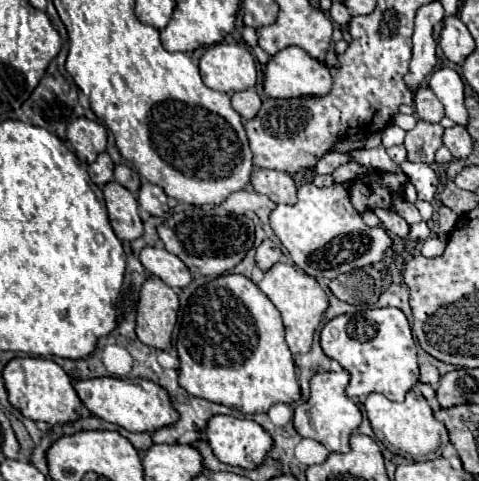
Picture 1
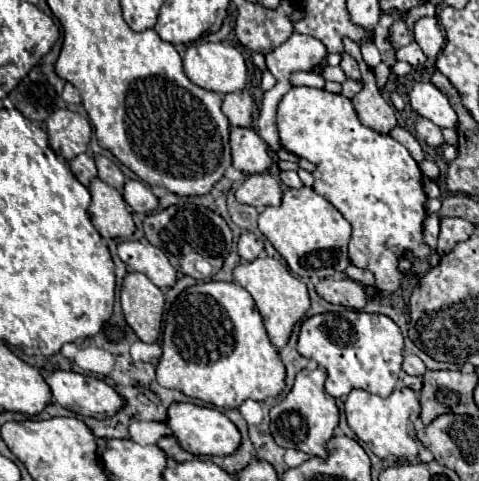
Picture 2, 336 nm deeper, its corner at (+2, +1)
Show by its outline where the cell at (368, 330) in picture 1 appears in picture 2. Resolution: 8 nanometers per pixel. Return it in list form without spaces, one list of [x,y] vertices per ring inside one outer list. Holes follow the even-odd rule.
[[[340,310],[312,316],[302,322],[296,350],[326,370],[328,378],[324,390],[342,398],[354,388],[362,388],[376,396],[390,396],[402,370],[404,338],[400,328],[382,314],[368,314],[362,310]]]

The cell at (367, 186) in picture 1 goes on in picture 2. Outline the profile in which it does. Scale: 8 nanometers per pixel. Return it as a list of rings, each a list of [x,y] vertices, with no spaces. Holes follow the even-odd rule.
[[[290,88],[290,92],[280,100],[278,106],[278,132],[280,144],[284,150],[296,154],[298,158],[310,160],[316,170],[312,190],[324,196],[352,226],[352,238],[348,244],[348,258],[350,264],[370,270],[376,278],[376,288],[382,292],[394,292],[400,288],[402,280],[406,278],[404,272],[398,270],[400,258],[406,252],[412,252],[418,258],[428,258],[430,248],[422,236],[422,224],[426,218],[426,202],[428,196],[422,188],[422,172],[410,152],[396,142],[388,134],[380,134],[376,130],[366,128],[352,106],[352,102],[342,94],[332,94],[326,90],[316,88]]]

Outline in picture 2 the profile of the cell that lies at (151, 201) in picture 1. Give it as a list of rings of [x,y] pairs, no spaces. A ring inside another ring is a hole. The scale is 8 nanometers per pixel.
[[[128,180],[124,184],[124,200],[130,204],[134,212],[144,212],[150,214],[158,208],[158,200],[152,194],[150,186],[140,182],[140,180]]]

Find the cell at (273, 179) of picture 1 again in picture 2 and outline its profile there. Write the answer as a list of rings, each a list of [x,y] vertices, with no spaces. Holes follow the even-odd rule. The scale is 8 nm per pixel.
[[[266,172],[264,174],[252,174],[236,190],[236,200],[240,204],[248,204],[248,206],[254,206],[254,208],[280,206],[280,200],[282,200],[280,182],[274,180]]]

